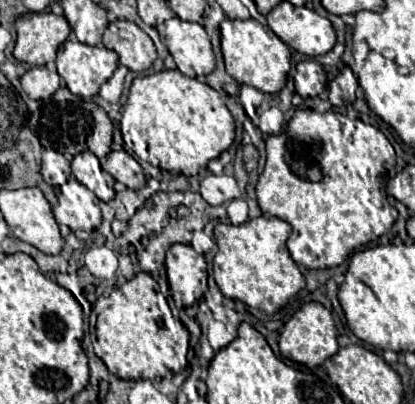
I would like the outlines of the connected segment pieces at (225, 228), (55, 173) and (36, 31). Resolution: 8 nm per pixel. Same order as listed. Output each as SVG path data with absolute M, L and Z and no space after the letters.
M268 216L248 220L240 226L216 224L214 238L218 244L218 252L214 256L212 270L220 292L266 314L278 312L300 288L306 286L304 274L286 248L290 232L292 226L288 222Z
M44 150L40 172L44 182L56 188L70 178L70 162L56 150Z
M26 12L16 20L16 34L14 58L30 66L46 66L70 36L70 24L52 12Z

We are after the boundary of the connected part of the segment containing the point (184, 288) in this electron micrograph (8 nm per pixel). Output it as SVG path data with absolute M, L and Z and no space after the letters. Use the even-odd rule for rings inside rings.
M174 244L166 254L172 298L178 308L192 306L208 290L208 266L202 254L188 244Z

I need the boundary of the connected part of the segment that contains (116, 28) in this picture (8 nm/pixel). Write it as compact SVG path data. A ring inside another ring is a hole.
M128 20L112 22L104 32L104 46L114 50L132 72L146 72L156 60L156 48L146 32Z

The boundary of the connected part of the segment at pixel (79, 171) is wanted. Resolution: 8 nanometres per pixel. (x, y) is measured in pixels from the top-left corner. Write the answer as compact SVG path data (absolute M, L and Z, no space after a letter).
M84 150L74 156L72 174L80 184L92 190L100 200L110 202L114 198L114 180L100 168L100 162L92 152Z

